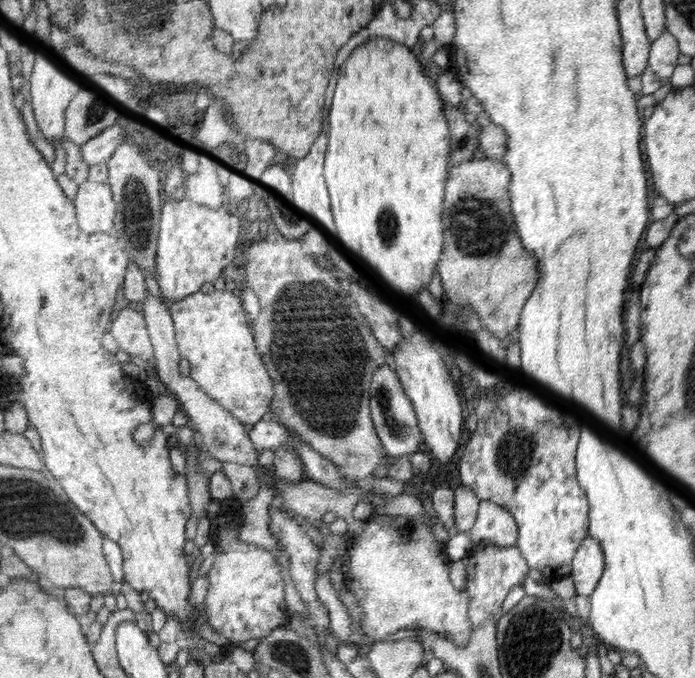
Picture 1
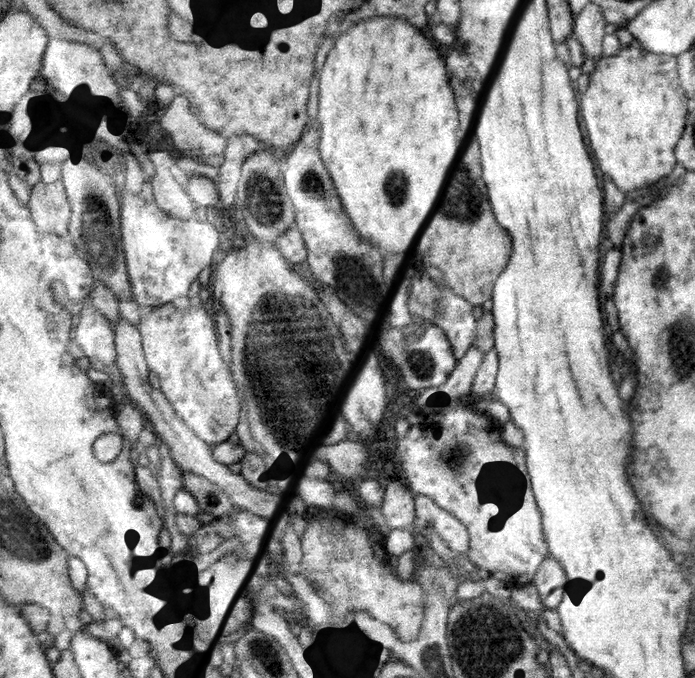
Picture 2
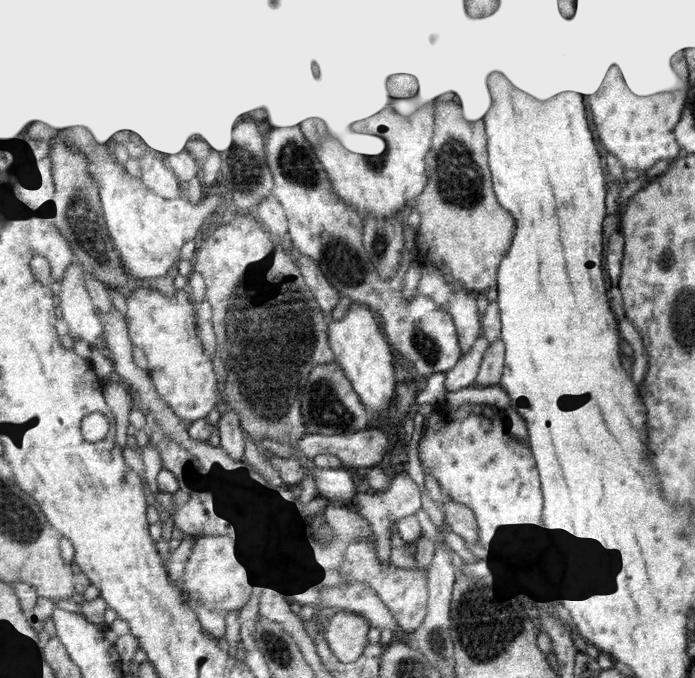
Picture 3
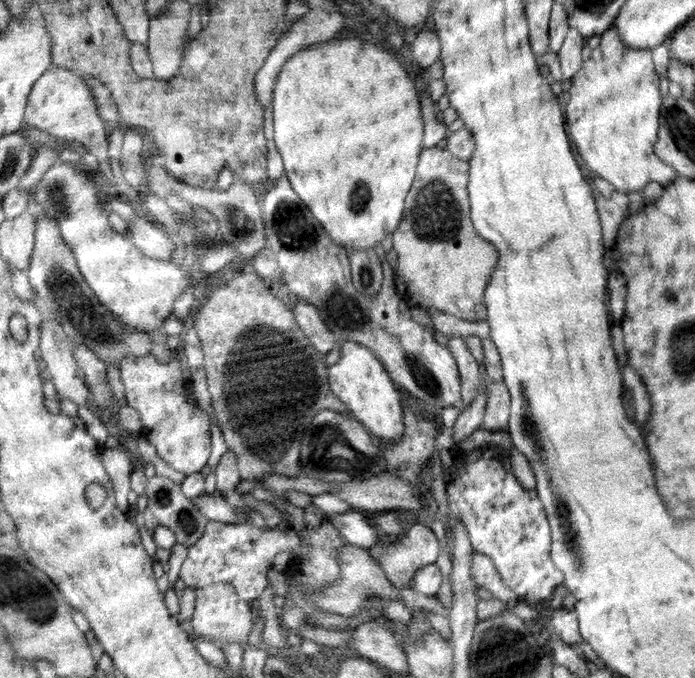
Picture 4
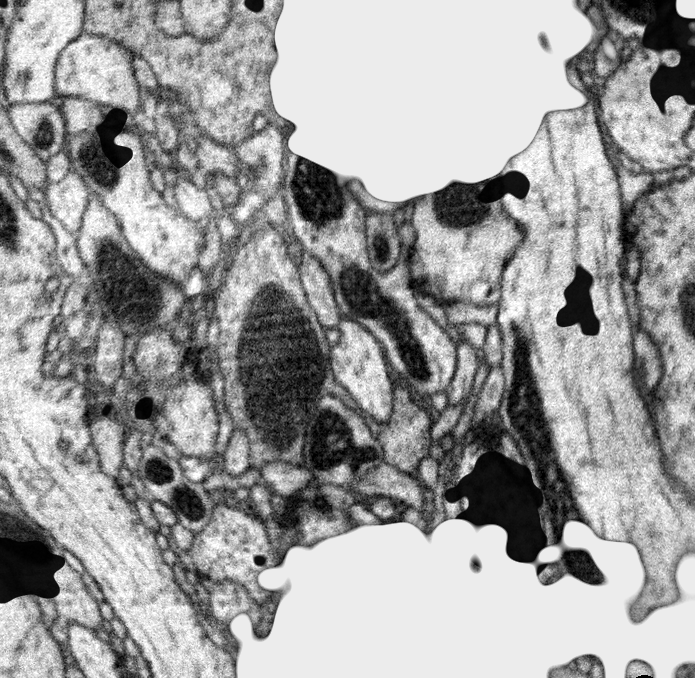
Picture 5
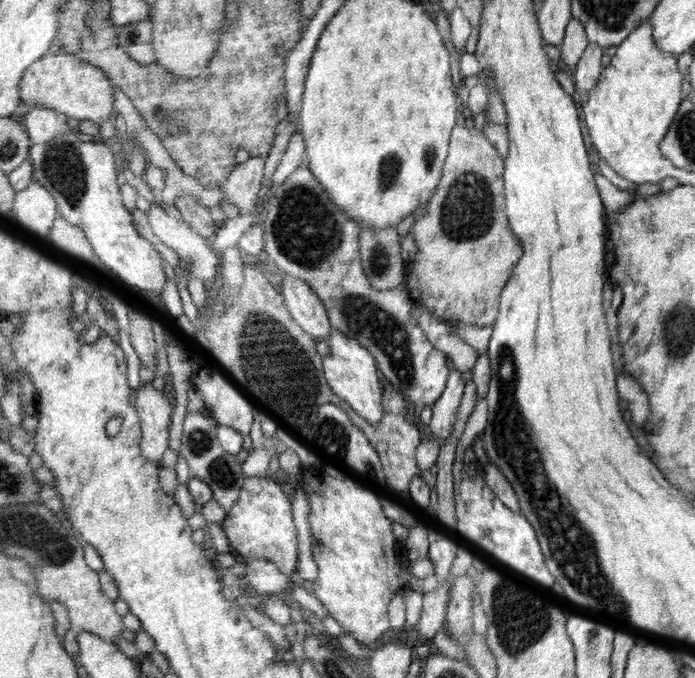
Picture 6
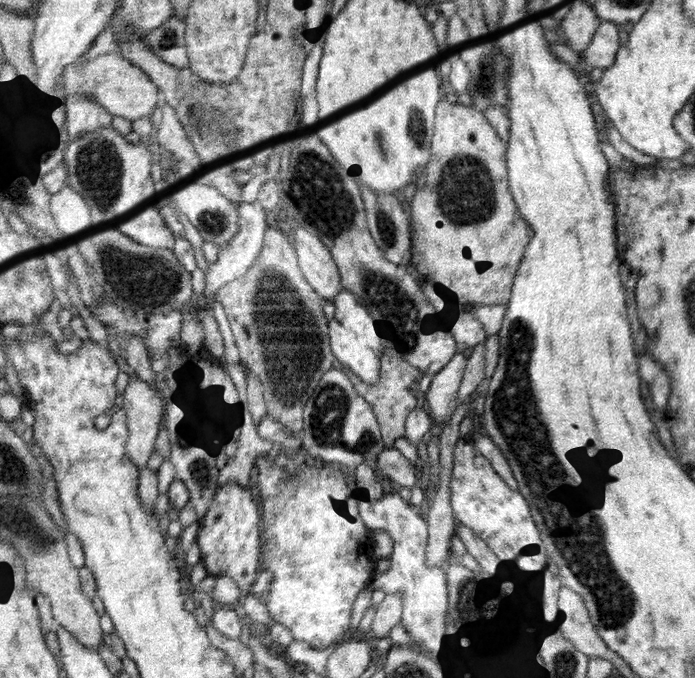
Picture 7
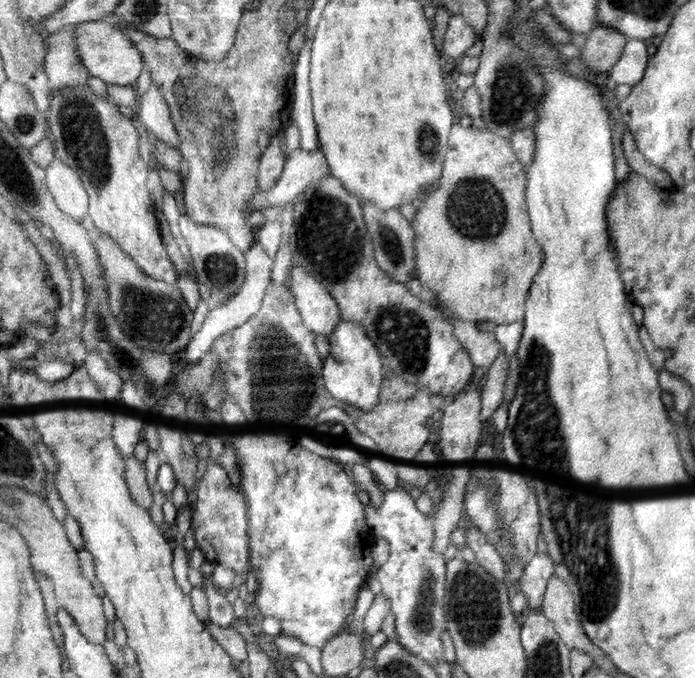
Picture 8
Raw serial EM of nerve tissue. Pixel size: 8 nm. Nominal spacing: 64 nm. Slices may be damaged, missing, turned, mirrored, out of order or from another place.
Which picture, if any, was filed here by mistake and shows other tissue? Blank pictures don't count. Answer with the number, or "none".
none

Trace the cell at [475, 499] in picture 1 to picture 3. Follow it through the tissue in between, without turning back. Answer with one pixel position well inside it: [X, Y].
[383, 511]

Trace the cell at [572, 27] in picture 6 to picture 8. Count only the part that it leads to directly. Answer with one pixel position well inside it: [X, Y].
[604, 44]

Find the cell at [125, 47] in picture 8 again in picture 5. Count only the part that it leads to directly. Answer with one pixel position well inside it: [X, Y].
[90, 67]

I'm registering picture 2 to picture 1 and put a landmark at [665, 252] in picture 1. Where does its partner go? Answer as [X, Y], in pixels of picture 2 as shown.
[626, 253]

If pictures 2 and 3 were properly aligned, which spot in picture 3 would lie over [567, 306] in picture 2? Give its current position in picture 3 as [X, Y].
[570, 289]

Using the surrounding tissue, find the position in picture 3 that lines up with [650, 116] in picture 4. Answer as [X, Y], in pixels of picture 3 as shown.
[675, 97]

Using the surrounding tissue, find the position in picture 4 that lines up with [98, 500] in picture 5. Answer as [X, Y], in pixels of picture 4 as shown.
[109, 540]

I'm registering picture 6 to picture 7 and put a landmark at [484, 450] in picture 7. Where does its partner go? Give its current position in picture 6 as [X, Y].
[491, 483]

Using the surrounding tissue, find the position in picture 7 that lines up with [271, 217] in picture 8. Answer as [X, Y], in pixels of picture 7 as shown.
[268, 173]

